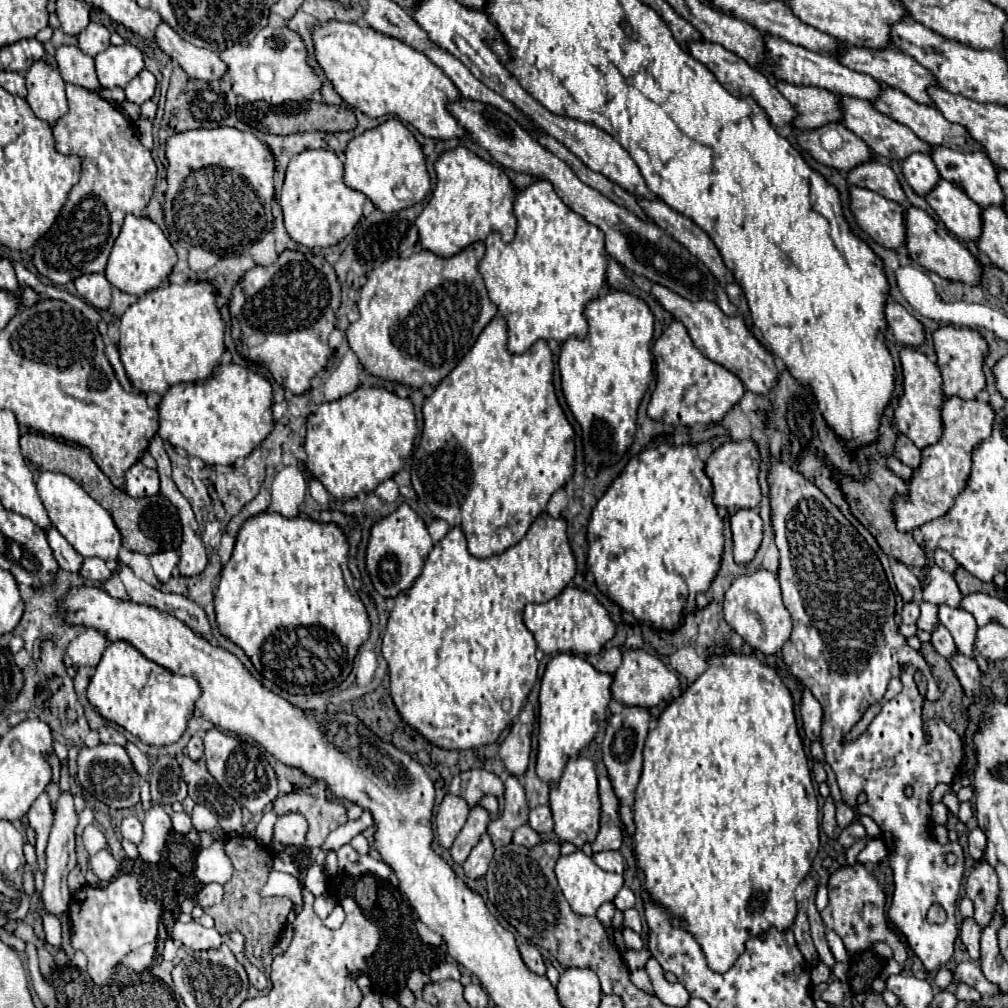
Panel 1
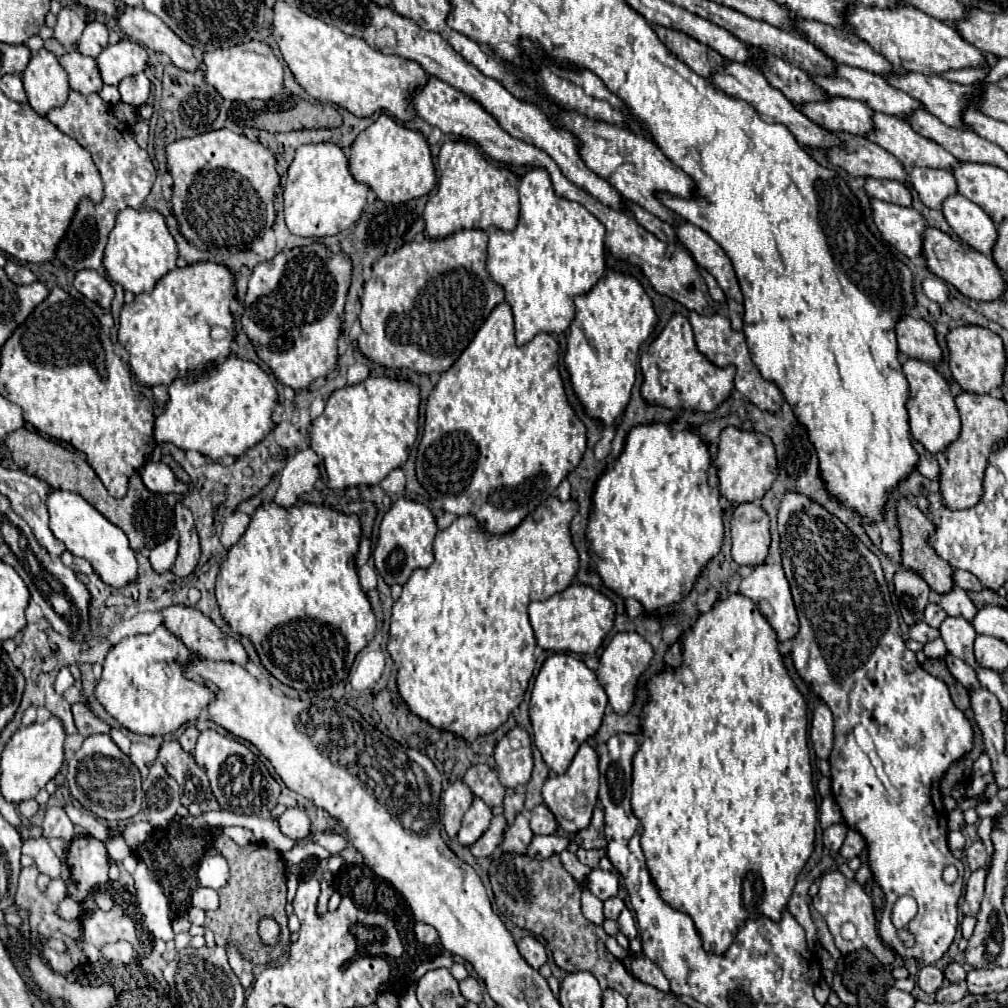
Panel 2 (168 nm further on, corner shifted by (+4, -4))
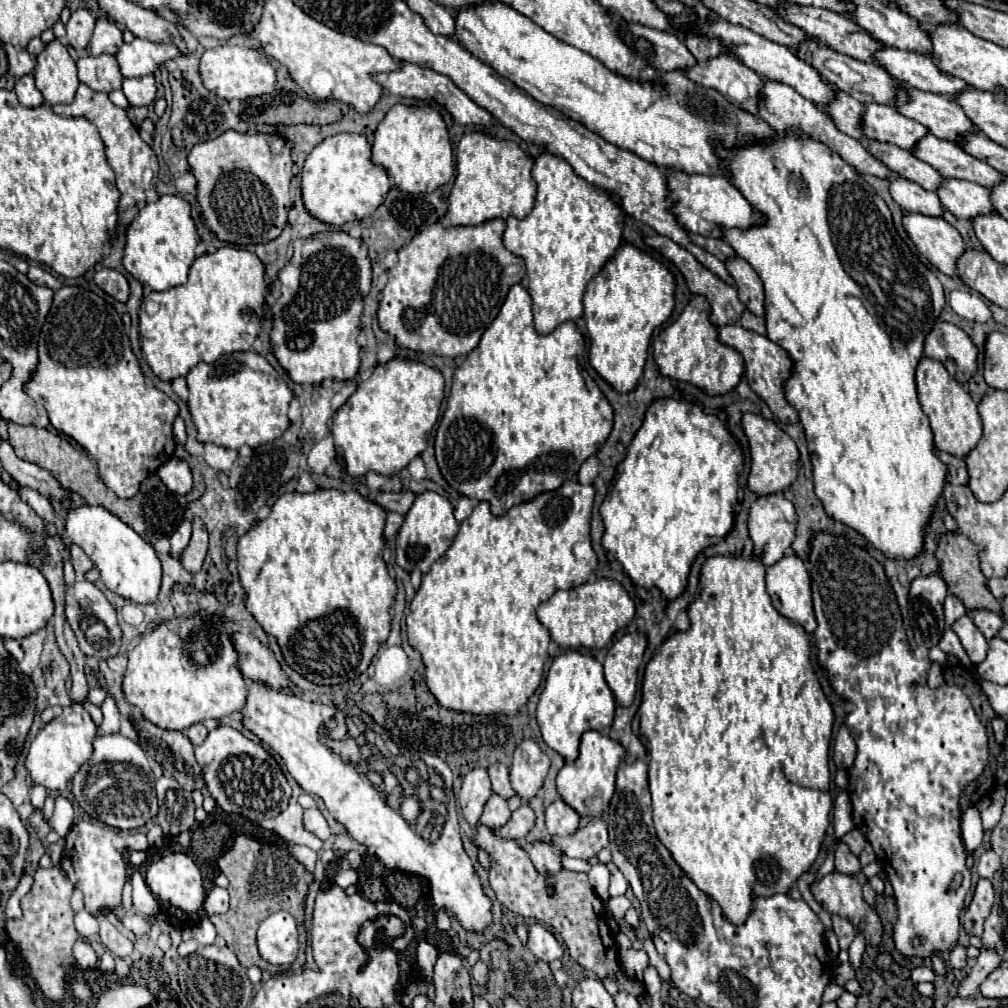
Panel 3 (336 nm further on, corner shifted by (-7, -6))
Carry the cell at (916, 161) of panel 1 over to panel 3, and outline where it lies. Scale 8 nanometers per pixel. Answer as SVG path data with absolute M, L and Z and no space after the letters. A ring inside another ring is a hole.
M945 179L937 189L937 195L943 207L959 219L971 221L979 215L995 213L995 209L991 207L991 191L971 181Z

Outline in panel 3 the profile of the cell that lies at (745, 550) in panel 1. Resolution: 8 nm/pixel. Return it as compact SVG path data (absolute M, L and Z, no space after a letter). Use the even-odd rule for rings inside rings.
M783 493L763 495L751 505L751 511L749 511L749 535L753 539L753 551L757 555L763 555L765 565L775 565L785 553L789 553L791 543L795 539L795 525L797 525L795 507L793 507L791 501L787 501L783 497Z

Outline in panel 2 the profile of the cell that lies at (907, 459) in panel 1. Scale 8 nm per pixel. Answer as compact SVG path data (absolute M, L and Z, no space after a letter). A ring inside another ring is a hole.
M912 441L912 447L914 447L914 449L916 449L916 453L918 453L916 471L918 471L920 475L924 475L926 479L938 479L940 469L938 469L938 463L936 463L934 455L932 455L932 453L928 453L928 451L918 443L918 441Z

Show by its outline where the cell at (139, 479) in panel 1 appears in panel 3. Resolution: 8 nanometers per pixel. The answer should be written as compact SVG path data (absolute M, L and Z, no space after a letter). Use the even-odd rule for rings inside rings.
M171 457L163 467L159 467L159 477L167 485L167 489L173 493L187 495L193 489L191 469L185 459Z

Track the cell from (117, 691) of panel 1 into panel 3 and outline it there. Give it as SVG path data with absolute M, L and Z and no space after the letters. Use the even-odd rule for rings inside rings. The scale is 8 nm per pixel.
M197 611L189 619L171 619L161 623L155 631L145 633L135 649L129 653L129 665L123 679L123 693L129 703L137 705L145 719L163 729L181 731L193 723L207 719L221 719L233 711L241 711L247 699L245 677L237 667L239 655L231 641L231 627L223 615L203 615Z

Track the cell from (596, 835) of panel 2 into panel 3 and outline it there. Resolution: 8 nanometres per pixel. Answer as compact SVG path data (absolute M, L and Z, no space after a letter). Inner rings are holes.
M593 819L585 827L581 827L575 835L569 835L569 837L555 835L551 843L567 857L577 857L577 859L597 857L599 851L609 845L607 823L603 819Z

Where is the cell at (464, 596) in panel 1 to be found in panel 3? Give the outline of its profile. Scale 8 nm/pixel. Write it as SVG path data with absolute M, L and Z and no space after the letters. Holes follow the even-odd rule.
M567 481L555 491L539 493L535 499L511 507L501 517L495 517L489 503L481 501L461 523L449 551L423 577L411 601L411 613L407 615L409 643L421 653L429 691L443 707L473 715L515 715L535 693L543 679L551 641L549 631L539 623L535 611L555 591L583 585L597 569L597 555L589 537L593 501L593 485Z

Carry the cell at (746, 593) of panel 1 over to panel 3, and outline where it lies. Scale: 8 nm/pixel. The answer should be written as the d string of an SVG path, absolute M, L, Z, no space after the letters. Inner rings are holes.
M787 555L767 567L767 593L781 615L801 625L807 633L815 631L811 575L797 555Z

